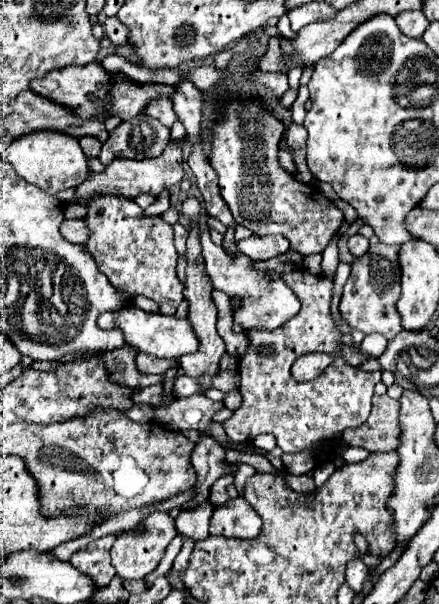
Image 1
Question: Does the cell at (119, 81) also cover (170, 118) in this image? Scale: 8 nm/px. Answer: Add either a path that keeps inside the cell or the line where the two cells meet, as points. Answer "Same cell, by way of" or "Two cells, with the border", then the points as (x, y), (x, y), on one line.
Two cells, with the border (141, 113), (141, 109), (144, 109), (145, 105), (148, 105), (148, 102), (150, 100), (153, 100), (153, 97), (171, 98)

